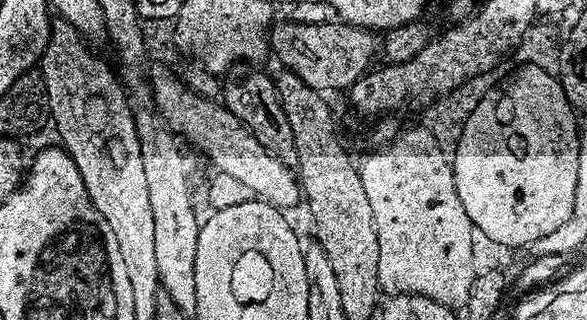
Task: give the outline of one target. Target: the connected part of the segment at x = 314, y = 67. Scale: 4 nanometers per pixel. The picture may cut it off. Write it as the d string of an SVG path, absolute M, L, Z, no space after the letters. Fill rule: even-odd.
M331 21L332 23L282 23L268 35L272 53L278 55L280 64L290 70L306 85L315 91L329 93L352 86L364 76L364 72L373 66L372 54L378 51L377 40L373 32L362 27L352 27L348 23Z

